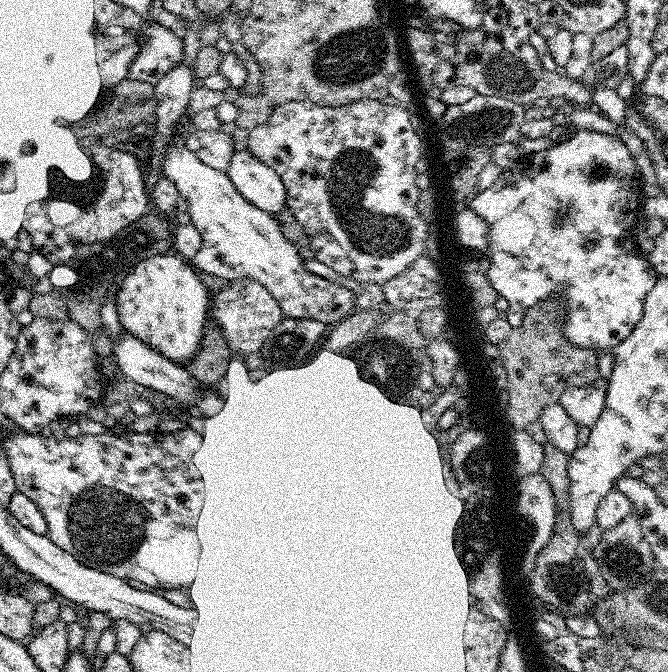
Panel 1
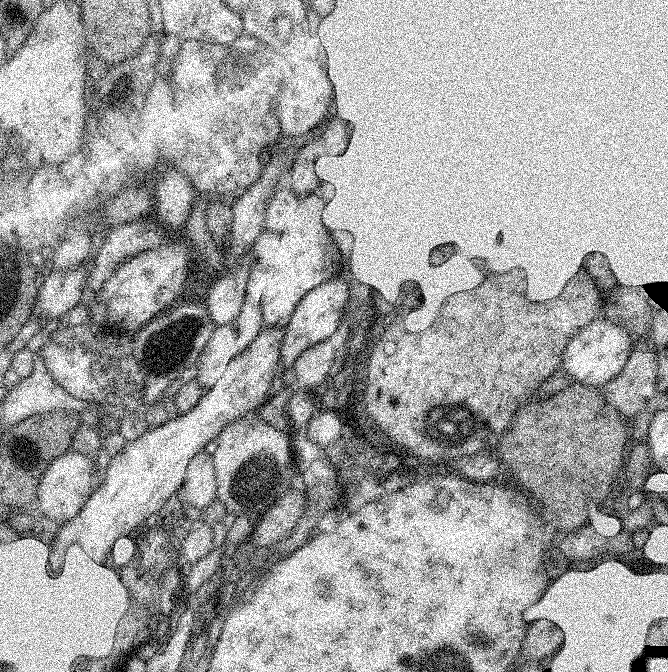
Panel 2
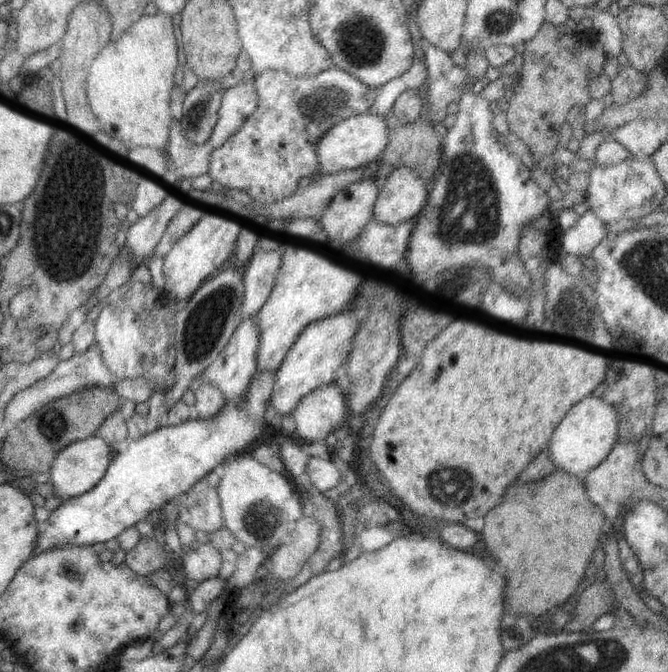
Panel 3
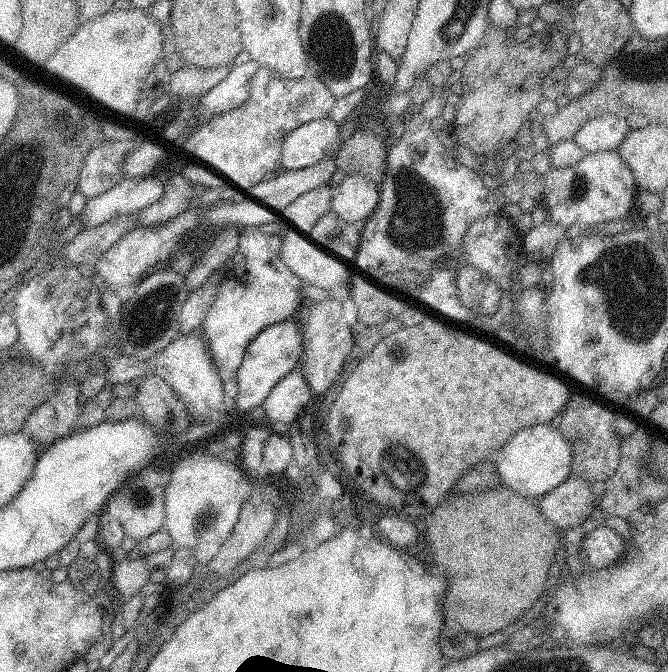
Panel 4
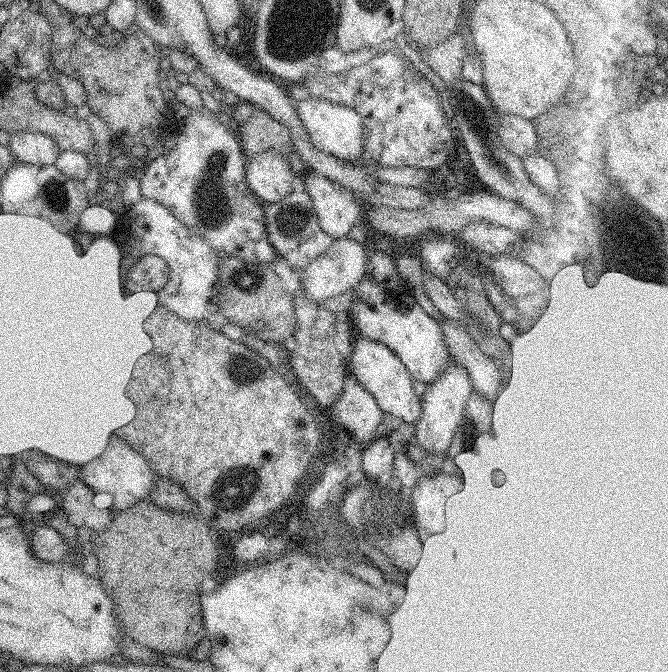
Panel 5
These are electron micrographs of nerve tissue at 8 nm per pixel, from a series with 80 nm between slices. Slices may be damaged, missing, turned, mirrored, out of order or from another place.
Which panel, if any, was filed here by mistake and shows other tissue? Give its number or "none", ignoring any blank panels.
1

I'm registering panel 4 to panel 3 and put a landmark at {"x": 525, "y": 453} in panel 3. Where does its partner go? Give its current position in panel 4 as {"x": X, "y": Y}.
{"x": 481, "y": 454}

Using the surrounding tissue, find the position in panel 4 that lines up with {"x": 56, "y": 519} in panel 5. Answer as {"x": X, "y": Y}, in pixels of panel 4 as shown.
{"x": 587, "y": 518}

